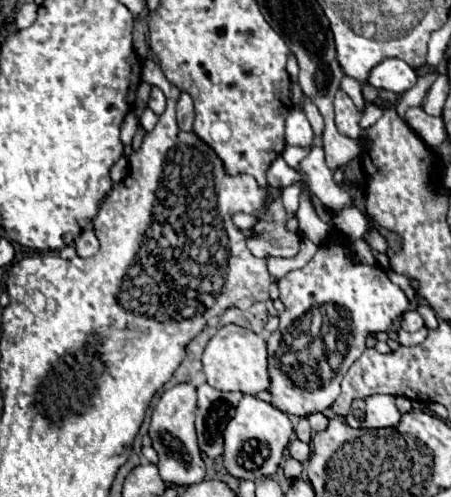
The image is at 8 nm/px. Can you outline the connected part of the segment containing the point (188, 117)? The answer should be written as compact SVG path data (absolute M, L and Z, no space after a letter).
M181 93L179 101L177 101L177 123L183 131L191 131L193 129L193 119L195 119L193 101L187 93Z

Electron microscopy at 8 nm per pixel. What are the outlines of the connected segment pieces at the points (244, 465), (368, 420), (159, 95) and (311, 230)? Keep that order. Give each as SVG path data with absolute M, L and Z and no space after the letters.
M243 395L235 415L231 417L223 433L225 439L223 465L227 473L237 479L249 479L249 481L257 481L261 477L277 473L279 463L283 459L283 451L291 435L293 435L293 425L283 411L275 409L271 403L255 399L253 395Z
M371 395L365 399L355 399L345 421L351 427L395 427L399 425L401 413L395 407L395 397L391 395Z
M153 87L153 89L151 89L151 97L149 97L149 101L147 101L147 107L149 107L155 115L161 115L161 113L163 113L163 109L165 109L165 95L163 95L163 91L161 91L159 87Z
M301 193L297 219L299 219L299 233L305 239L313 241L315 245L321 245L321 243L327 241L329 225L317 217L317 213L315 213L315 209L311 205L311 197L307 193Z

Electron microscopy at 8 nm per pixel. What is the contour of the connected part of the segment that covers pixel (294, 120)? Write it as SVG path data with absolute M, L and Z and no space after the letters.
M291 109L287 121L285 121L285 141L287 145L301 145L301 147L313 147L315 135L311 131L311 125L303 111Z

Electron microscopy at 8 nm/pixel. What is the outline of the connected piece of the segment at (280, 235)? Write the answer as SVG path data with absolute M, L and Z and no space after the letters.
M273 197L259 219L261 221L253 227L259 237L247 239L247 247L251 249L251 253L255 253L257 257L295 257L299 253L301 237L299 233L291 233L285 229L287 213L281 197Z

